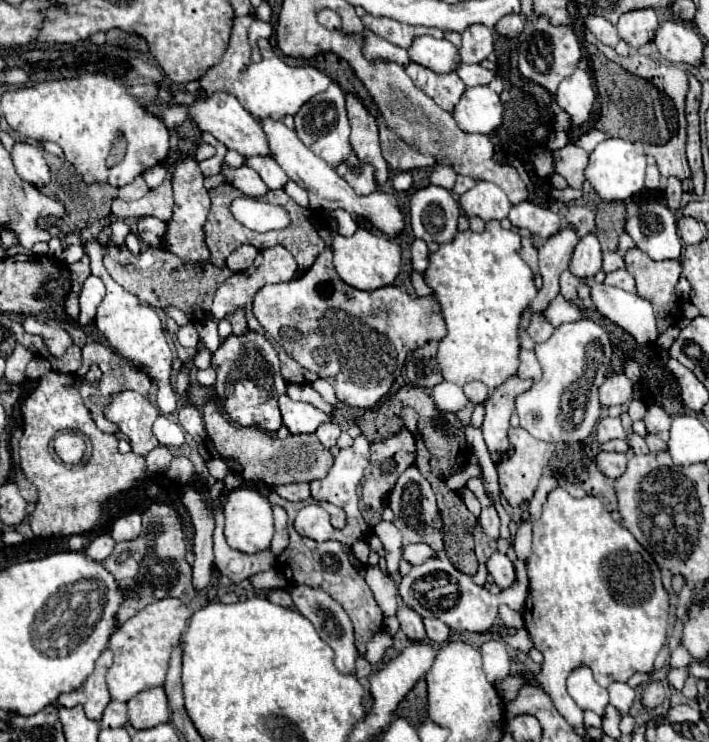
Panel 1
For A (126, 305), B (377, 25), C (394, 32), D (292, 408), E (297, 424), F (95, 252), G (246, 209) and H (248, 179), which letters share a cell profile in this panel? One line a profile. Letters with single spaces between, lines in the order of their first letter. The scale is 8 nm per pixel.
A F
B C
D E
G
H

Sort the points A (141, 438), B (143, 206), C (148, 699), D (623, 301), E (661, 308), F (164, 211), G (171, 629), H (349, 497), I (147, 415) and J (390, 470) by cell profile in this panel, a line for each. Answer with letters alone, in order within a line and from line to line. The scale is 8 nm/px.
A I
B F
C
D
E
G
H
J

